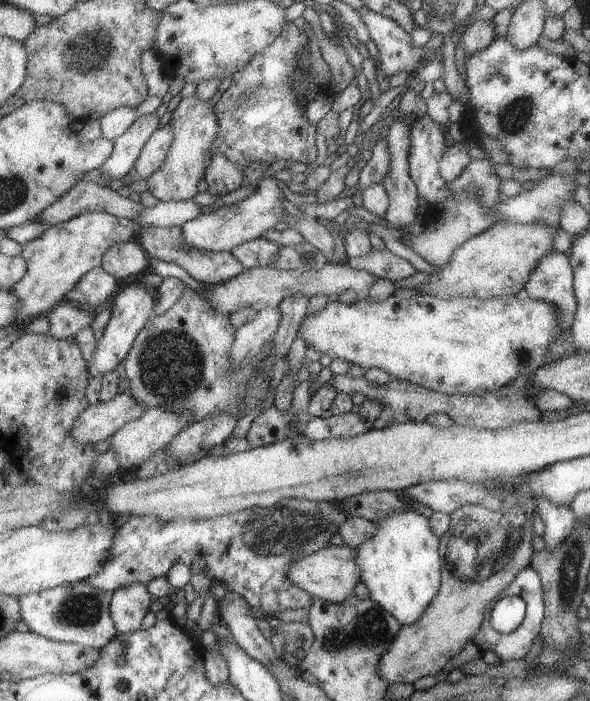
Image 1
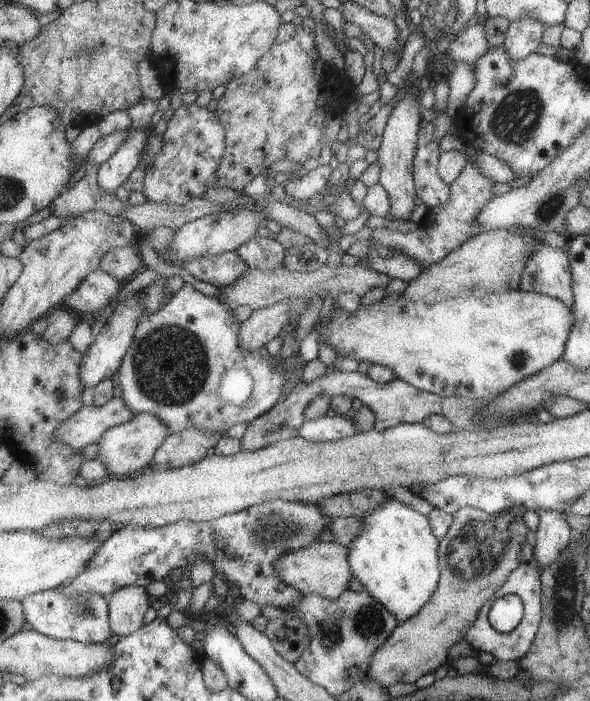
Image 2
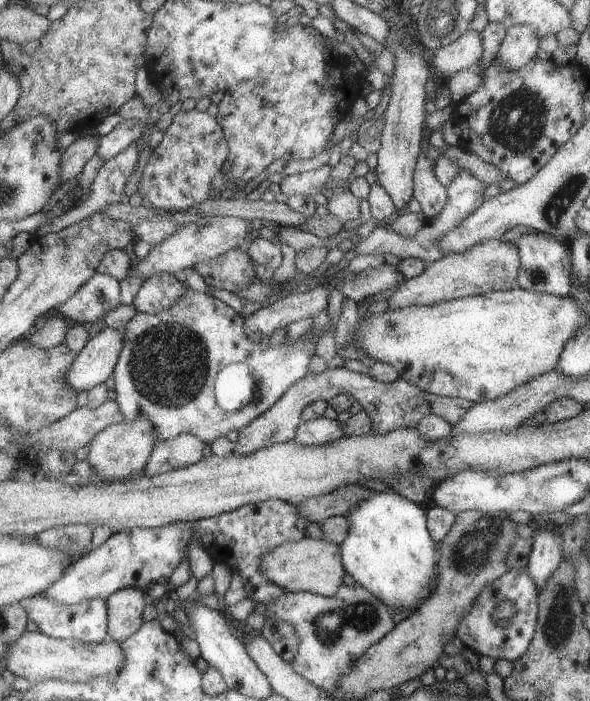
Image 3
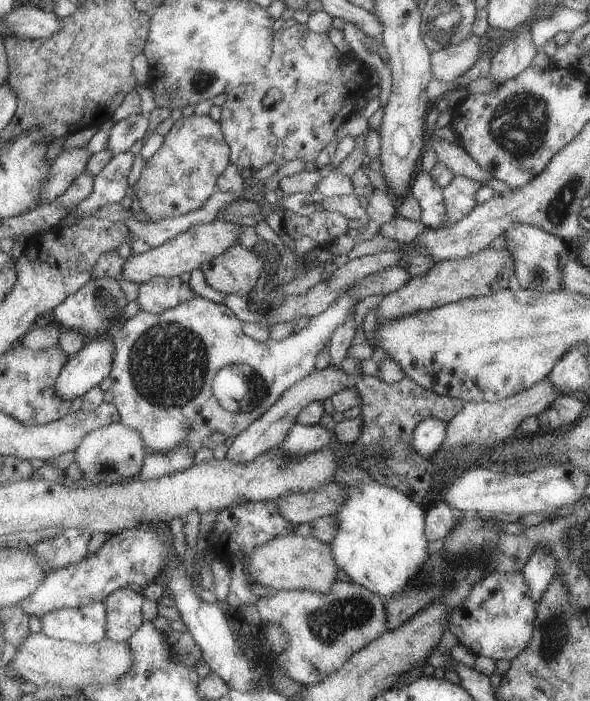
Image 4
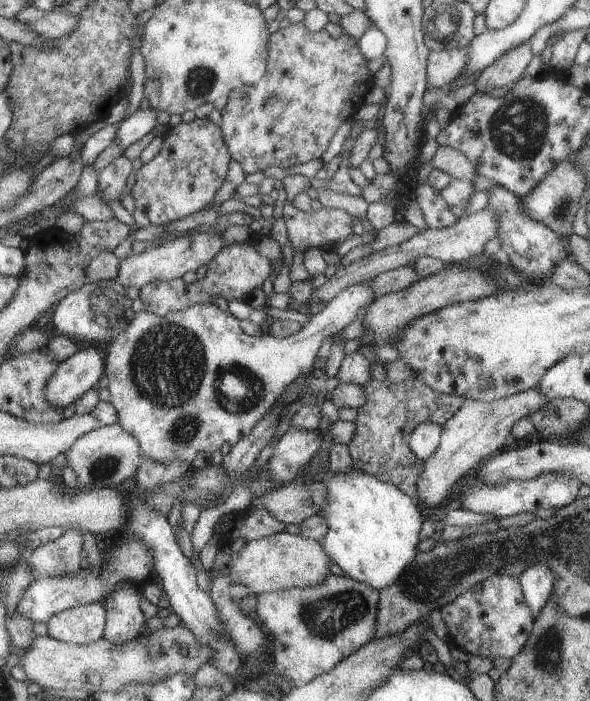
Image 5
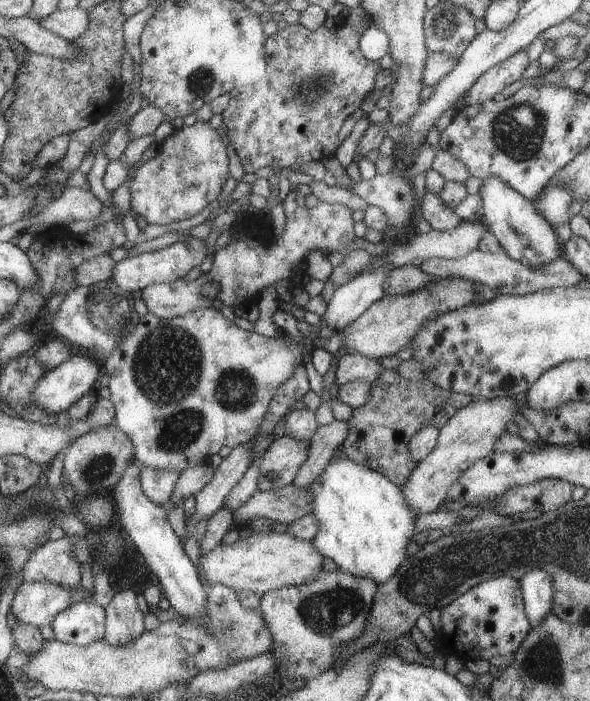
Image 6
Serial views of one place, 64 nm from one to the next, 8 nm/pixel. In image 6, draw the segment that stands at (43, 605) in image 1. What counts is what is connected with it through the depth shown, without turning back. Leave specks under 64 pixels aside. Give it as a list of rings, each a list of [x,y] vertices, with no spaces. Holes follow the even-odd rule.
[[[93,600],[75,602],[58,612],[50,626],[56,641],[87,646],[103,638],[106,611]]]

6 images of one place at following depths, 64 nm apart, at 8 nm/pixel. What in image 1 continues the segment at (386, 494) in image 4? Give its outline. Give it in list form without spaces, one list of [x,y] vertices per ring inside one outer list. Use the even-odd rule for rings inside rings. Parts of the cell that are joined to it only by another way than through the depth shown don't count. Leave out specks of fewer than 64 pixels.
[[[405,511],[375,521],[378,531],[356,550],[360,580],[366,586],[370,599],[386,609],[401,625],[415,623],[438,592],[439,556],[437,535],[423,515]]]

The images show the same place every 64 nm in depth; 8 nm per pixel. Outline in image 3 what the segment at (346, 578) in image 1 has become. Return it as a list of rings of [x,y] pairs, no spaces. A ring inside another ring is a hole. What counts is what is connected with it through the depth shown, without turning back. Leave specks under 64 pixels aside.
[[[310,537],[295,542],[286,542],[262,557],[260,569],[277,586],[287,591],[309,591],[324,597],[336,594],[346,573],[340,560],[340,546],[337,543],[315,540]]]

